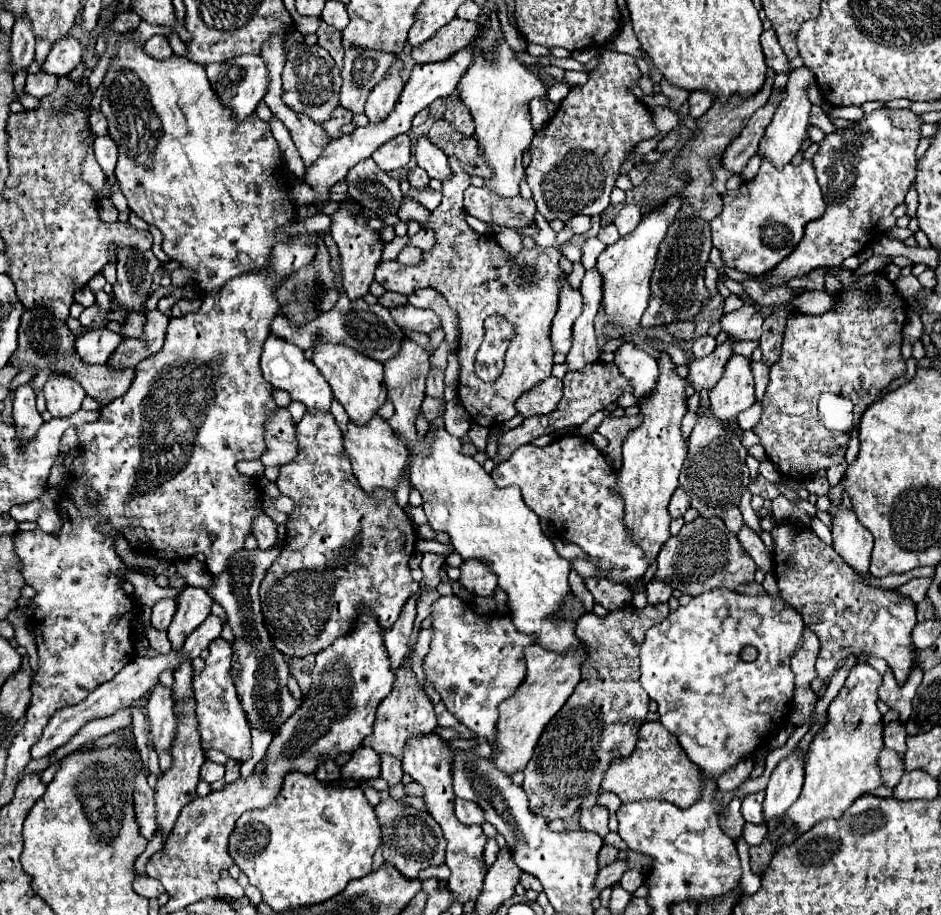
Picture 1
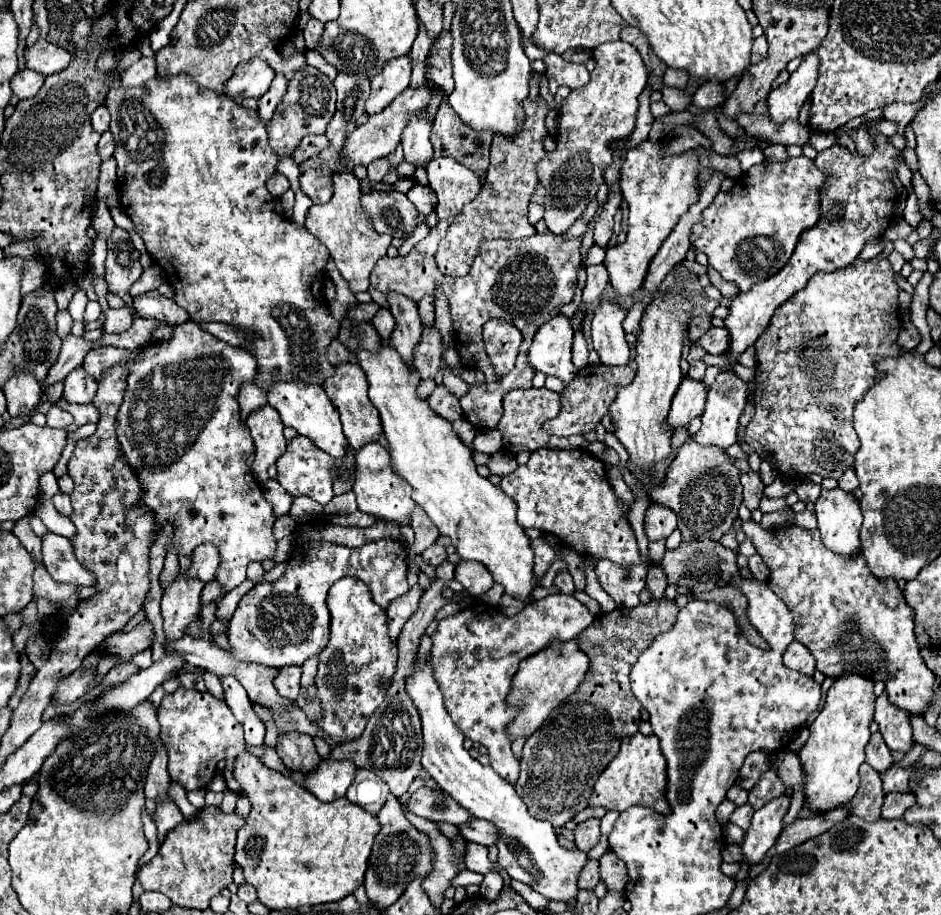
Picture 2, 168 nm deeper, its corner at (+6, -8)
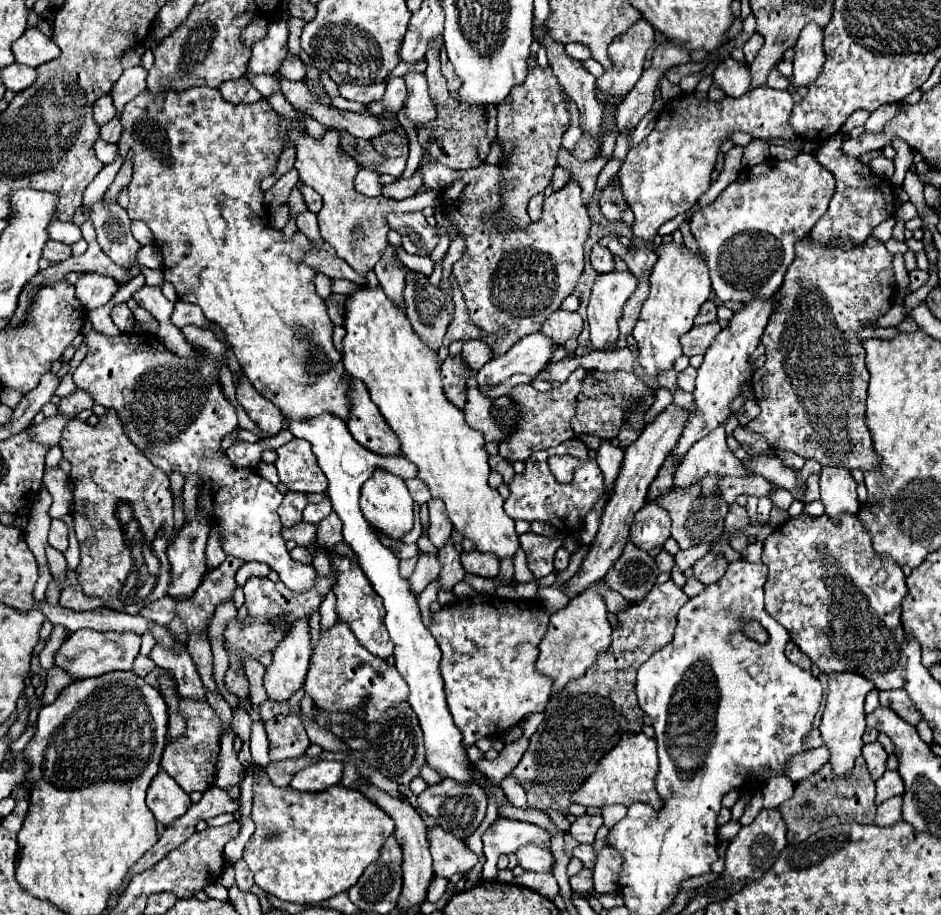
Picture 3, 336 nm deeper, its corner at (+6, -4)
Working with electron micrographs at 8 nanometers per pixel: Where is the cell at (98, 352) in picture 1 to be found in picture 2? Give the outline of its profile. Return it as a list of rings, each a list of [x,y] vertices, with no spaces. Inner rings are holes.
[[[84,366],[74,368],[66,378],[64,378],[64,398],[74,404],[86,404],[92,402],[96,394],[96,380],[86,374]]]

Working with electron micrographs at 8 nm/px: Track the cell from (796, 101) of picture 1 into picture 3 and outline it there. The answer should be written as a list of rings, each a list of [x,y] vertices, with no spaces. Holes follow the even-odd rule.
[[[808,22],[800,32],[794,52],[794,84],[806,86],[820,74],[820,68],[824,66],[822,28],[814,22]]]

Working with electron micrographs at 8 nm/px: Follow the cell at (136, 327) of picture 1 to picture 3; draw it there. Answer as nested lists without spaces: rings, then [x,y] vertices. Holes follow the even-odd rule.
[[[116,304],[116,306],[112,308],[110,316],[112,316],[112,320],[114,320],[114,324],[118,326],[120,332],[130,332],[132,326],[136,324],[134,314],[132,314],[132,310],[130,310],[126,304]]]

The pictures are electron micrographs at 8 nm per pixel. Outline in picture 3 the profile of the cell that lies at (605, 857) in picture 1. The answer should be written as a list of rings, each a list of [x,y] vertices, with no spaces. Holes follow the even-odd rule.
[[[582,868],[576,876],[570,878],[570,886],[576,894],[584,894],[584,892],[592,892],[594,884],[592,884],[592,870]]]

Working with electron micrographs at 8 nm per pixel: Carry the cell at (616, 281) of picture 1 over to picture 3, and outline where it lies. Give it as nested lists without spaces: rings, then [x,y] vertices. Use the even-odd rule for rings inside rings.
[[[766,84],[752,88],[750,92],[746,92],[740,98],[724,98],[720,102],[700,102],[696,98],[696,94],[682,94],[674,100],[670,100],[659,113],[654,130],[640,142],[640,146],[632,148],[618,172],[620,178],[620,186],[624,192],[624,198],[628,202],[628,206],[632,208],[636,222],[632,226],[634,236],[638,240],[652,240],[658,232],[658,228],[672,220],[678,214],[684,214],[686,210],[690,210],[704,192],[708,192],[710,182],[712,182],[712,170],[720,152],[720,146],[724,140],[730,140],[730,136],[736,130],[742,132],[750,132],[754,134],[754,138],[784,138],[784,140],[794,140],[796,134],[792,132],[792,126],[788,124],[788,116],[792,112],[792,96],[786,90],[774,90],[768,88]]]

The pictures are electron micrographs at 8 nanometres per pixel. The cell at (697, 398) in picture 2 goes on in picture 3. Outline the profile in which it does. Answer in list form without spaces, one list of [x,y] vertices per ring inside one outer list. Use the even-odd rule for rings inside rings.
[[[670,404],[664,412],[660,412],[656,416],[656,420],[652,424],[648,424],[642,430],[640,438],[626,448],[624,462],[622,462],[622,468],[620,468],[620,474],[618,474],[618,480],[616,480],[616,488],[614,488],[614,492],[612,492],[612,496],[610,496],[610,500],[608,500],[608,504],[602,512],[600,530],[598,530],[594,542],[590,544],[590,550],[584,556],[578,574],[572,576],[566,582],[566,588],[572,594],[578,596],[590,584],[602,580],[606,576],[606,572],[612,568],[612,564],[616,562],[616,558],[622,554],[622,550],[628,542],[628,530],[630,530],[630,524],[634,520],[634,514],[646,504],[648,486],[656,478],[660,466],[664,464],[668,452],[672,450],[672,444],[676,444],[676,440],[680,438],[680,428],[682,426],[684,426],[684,408],[680,408],[676,404]]]

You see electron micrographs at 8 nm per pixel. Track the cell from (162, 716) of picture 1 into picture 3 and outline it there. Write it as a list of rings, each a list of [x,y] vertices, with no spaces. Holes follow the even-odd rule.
[[[160,770],[148,788],[146,804],[156,816],[156,820],[164,828],[168,828],[176,818],[180,818],[190,808],[192,802],[190,796],[164,770]]]

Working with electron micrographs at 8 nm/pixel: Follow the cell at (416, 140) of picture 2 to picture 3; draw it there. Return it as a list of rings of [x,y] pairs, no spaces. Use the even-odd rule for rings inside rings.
[[[410,72],[404,74],[404,82],[408,86],[408,98],[404,102],[408,118],[418,128],[420,124],[426,124],[428,120],[434,120],[436,110],[432,108],[432,100],[428,96],[426,76],[422,72]]]

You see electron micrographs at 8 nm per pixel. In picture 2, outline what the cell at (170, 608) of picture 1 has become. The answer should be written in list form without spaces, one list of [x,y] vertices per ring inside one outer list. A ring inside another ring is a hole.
[[[144,620],[130,632],[116,632],[114,636],[106,638],[104,646],[108,648],[110,654],[128,658],[132,654],[152,648],[152,640],[154,640],[154,626],[150,624],[150,620]]]

